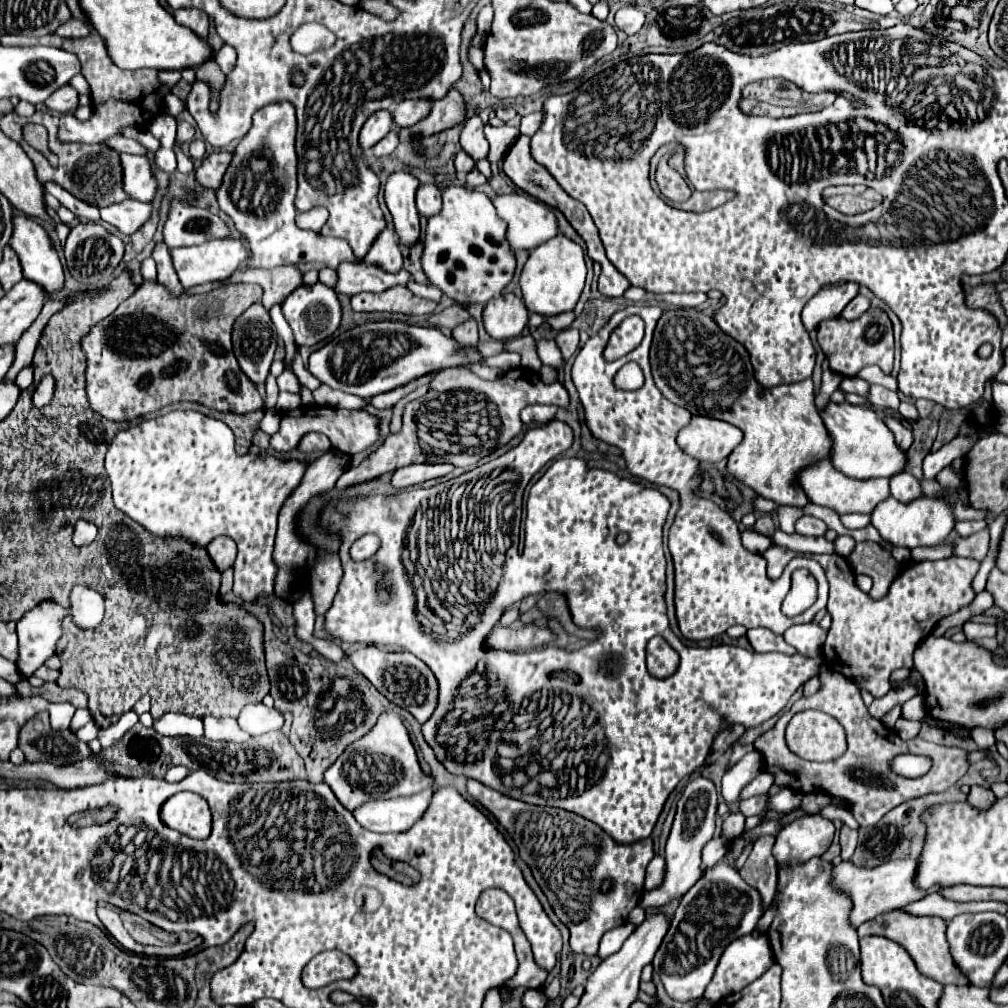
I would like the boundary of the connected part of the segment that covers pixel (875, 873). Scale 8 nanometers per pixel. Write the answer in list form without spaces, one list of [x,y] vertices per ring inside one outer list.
[[[891,860],[885,862],[881,866],[875,868],[859,868],[853,862],[841,862],[835,866],[835,882],[851,894],[853,900],[853,912],[851,912],[851,922],[855,922],[855,926],[859,926],[861,922],[865,922],[867,918],[875,918],[875,914],[879,912],[887,912],[887,910],[895,910],[895,908],[903,908],[911,902],[917,902],[921,898],[925,898],[927,894],[939,892],[939,886],[933,886],[929,890],[923,890],[915,884],[915,876],[917,876],[917,866],[919,860]]]

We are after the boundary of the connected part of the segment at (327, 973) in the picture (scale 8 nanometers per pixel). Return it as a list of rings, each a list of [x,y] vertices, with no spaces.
[[[329,950],[317,954],[301,974],[303,986],[309,989],[318,989],[334,981],[351,980],[357,974],[357,964],[339,950]]]

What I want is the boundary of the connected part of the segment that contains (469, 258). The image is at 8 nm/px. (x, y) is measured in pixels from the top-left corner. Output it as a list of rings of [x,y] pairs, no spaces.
[[[449,186],[443,190],[443,208],[431,216],[423,240],[423,272],[427,280],[457,304],[487,304],[499,296],[515,274],[515,252],[507,242],[507,222],[503,222],[493,202],[475,190]]]

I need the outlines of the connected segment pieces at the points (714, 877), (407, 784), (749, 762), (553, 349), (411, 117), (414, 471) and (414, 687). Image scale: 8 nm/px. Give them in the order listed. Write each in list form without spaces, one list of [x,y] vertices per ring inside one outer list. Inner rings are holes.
[[[715,864],[691,886],[691,890],[679,900],[673,914],[673,922],[659,946],[653,968],[663,968],[663,984],[667,994],[677,1002],[689,1002],[701,998],[707,984],[713,978],[715,966],[723,950],[745,934],[751,934],[761,918],[761,898],[755,888],[743,882],[737,870],[725,864]],[[683,932],[695,932],[695,938],[687,938]]]
[[[391,710],[383,712],[365,736],[343,750],[343,754],[325,770],[323,780],[347,810],[355,810],[355,806],[361,806],[369,798],[413,796],[433,784],[433,778],[425,776],[419,768],[415,748],[403,722],[397,720],[397,714]]]
[[[751,750],[747,752],[731,770],[725,772],[723,782],[721,782],[721,794],[725,798],[725,802],[735,802],[739,798],[739,790],[755,776],[763,770],[763,758],[759,752]]]
[[[537,340],[537,356],[547,366],[553,366],[553,368],[563,366],[563,358],[559,354],[555,340]]]
[[[403,100],[397,104],[391,116],[397,128],[411,128],[413,124],[417,124],[429,114],[429,108],[431,108],[431,102],[427,100]]]
[[[413,464],[413,466],[405,466],[393,472],[391,476],[391,486],[401,490],[407,486],[415,486],[419,482],[431,480],[431,478],[439,478],[453,472],[451,464]]]
[[[363,646],[351,654],[353,666],[393,704],[405,708],[409,714],[415,716],[417,722],[425,722],[437,706],[437,678],[411,652],[385,652],[377,646]]]

